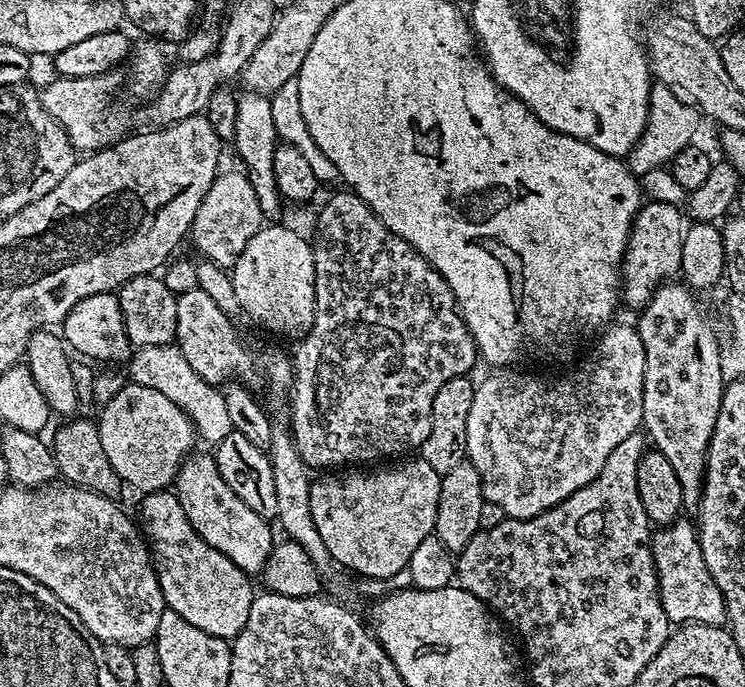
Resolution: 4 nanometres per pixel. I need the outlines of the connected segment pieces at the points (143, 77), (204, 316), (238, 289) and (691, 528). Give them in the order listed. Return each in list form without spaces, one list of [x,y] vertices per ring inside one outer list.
[[[140,38],[131,45],[128,57],[116,68],[90,78],[52,78],[40,92],[40,101],[53,120],[64,128],[68,140],[80,154],[109,148],[129,135],[136,107],[152,99],[164,83],[166,67],[161,45],[152,38]]]
[[[199,288],[177,296],[178,326],[176,327],[176,347],[182,350],[186,362],[206,381],[217,386],[229,382],[243,382],[252,386],[256,380],[256,360],[250,349],[244,345],[234,320],[222,312],[209,294]]]
[[[272,222],[262,226],[246,242],[246,248],[233,262],[230,269],[231,280],[234,286],[235,297],[243,308],[243,315],[261,324],[268,332],[277,332],[280,336],[304,337],[314,322],[316,313],[316,267],[312,257],[312,245],[303,240],[292,228],[283,228],[283,223]]]
[[[681,518],[667,526],[657,527],[652,533],[652,557],[656,567],[662,610],[666,610],[666,618],[676,626],[723,625],[728,611],[724,605],[722,590],[718,590],[718,582],[714,582],[710,574],[706,566],[706,558],[702,558],[697,525],[691,519],[689,520]]]

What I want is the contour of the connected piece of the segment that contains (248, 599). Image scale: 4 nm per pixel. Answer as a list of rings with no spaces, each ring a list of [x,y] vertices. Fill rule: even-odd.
[[[236,565],[232,572],[157,572],[156,577],[169,611],[181,614],[206,634],[227,640],[235,639],[245,626],[256,595],[249,573]]]

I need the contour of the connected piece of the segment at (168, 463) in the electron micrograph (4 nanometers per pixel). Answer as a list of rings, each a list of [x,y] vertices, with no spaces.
[[[125,382],[122,390],[99,411],[102,450],[106,450],[110,466],[114,466],[125,485],[129,489],[137,488],[140,494],[167,489],[175,481],[180,465],[193,451],[192,443],[197,443],[198,432],[192,426],[192,419],[174,406],[166,394],[131,382]]]

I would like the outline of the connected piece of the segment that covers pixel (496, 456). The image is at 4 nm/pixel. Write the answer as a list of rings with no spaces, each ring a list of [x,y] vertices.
[[[609,323],[595,337],[596,345],[589,350],[588,357],[577,368],[570,369],[565,376],[556,376],[553,380],[543,380],[542,377],[531,376],[528,372],[516,372],[520,370],[496,370],[493,371],[496,372],[493,376],[488,376],[484,381],[476,384],[474,402],[470,402],[470,414],[466,421],[466,450],[468,451],[466,459],[478,470],[478,476],[482,478],[485,501],[494,506],[502,506],[505,517],[525,520],[558,506],[558,502],[570,498],[570,494],[574,494],[574,490],[582,490],[582,486],[586,486],[592,481],[598,474],[598,470],[602,470],[602,466],[606,466],[606,458],[610,458],[614,446],[620,445],[625,438],[630,438],[630,434],[637,432],[643,425],[642,386],[646,370],[646,354],[642,350],[642,338],[636,333],[635,327],[631,323],[629,325],[616,323]]]

